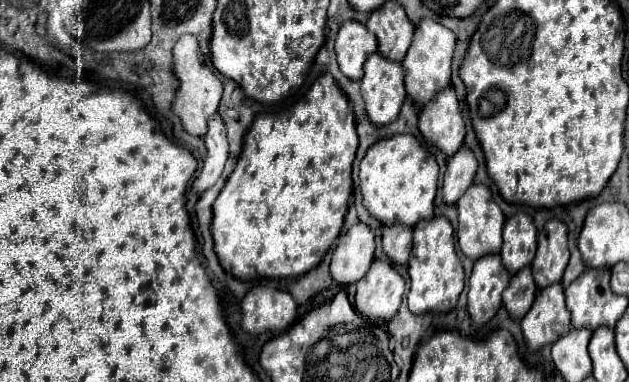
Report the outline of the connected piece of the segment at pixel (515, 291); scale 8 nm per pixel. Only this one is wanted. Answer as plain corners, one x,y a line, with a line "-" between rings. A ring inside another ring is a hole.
525,267
511,277
507,291
503,291
503,305
513,319
521,319
531,309
531,303
535,301
535,293
537,293
537,285
533,281
531,269

